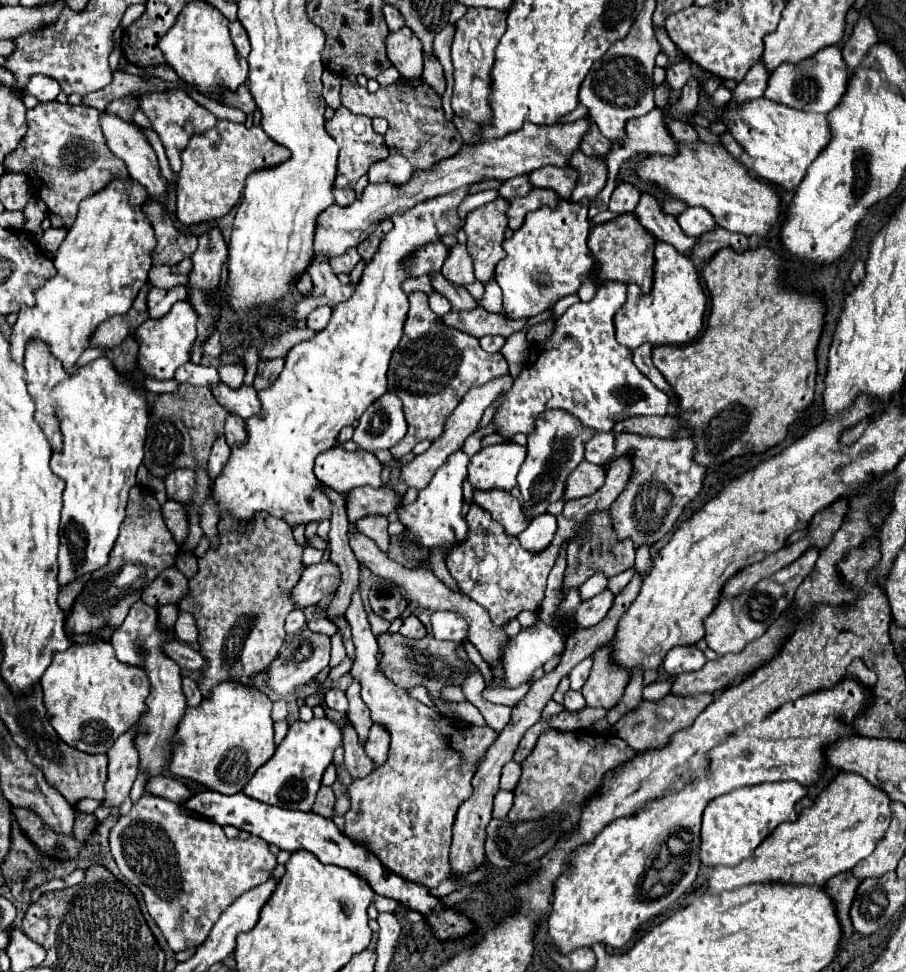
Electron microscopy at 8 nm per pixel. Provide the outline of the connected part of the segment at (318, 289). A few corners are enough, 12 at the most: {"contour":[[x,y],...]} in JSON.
{"contour":[[328,261],[308,267],[312,291],[292,311],[302,323],[316,307],[350,299],[354,285],[342,285]]}

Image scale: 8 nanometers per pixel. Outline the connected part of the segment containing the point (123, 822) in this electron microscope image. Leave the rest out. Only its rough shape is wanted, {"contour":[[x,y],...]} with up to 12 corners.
{"contour":[[144,793],[110,831],[174,953],[264,883],[264,839]]}

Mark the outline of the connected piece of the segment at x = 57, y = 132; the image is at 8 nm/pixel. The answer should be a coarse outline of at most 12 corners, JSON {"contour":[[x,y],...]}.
{"contour":[[38,103],[4,159],[74,223],[78,203],[128,177],[90,105]]}

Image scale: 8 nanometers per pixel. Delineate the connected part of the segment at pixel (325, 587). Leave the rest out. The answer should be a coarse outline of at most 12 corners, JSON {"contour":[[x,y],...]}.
{"contour":[[334,563],[304,569],[290,591],[296,609],[318,605],[336,593],[340,573]]}

